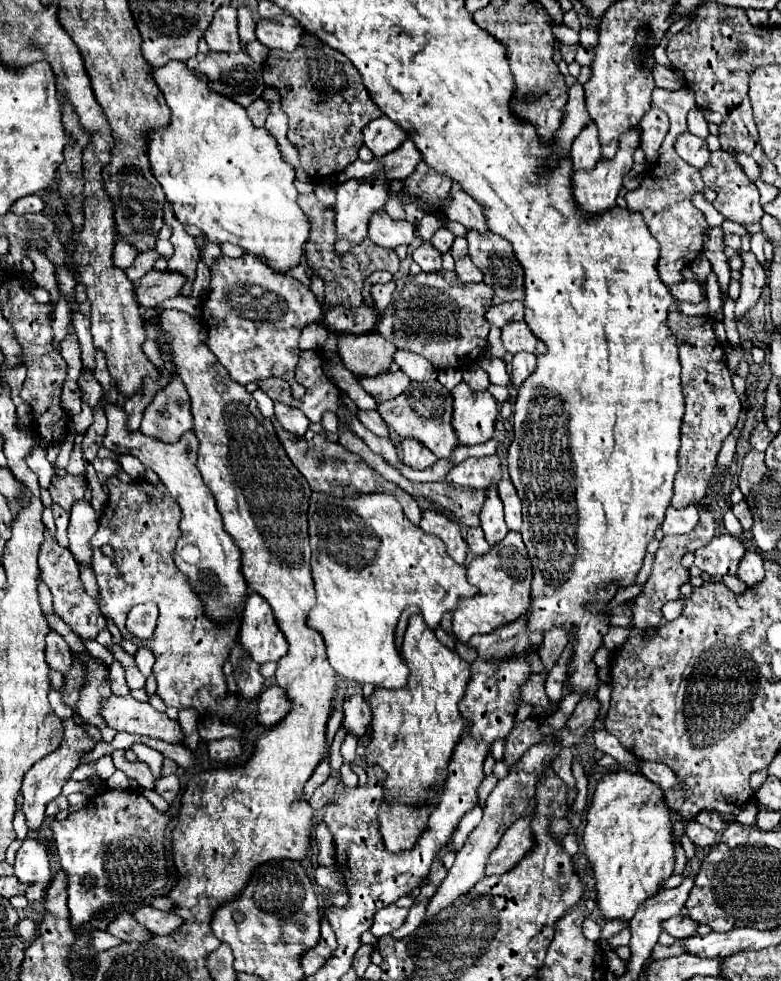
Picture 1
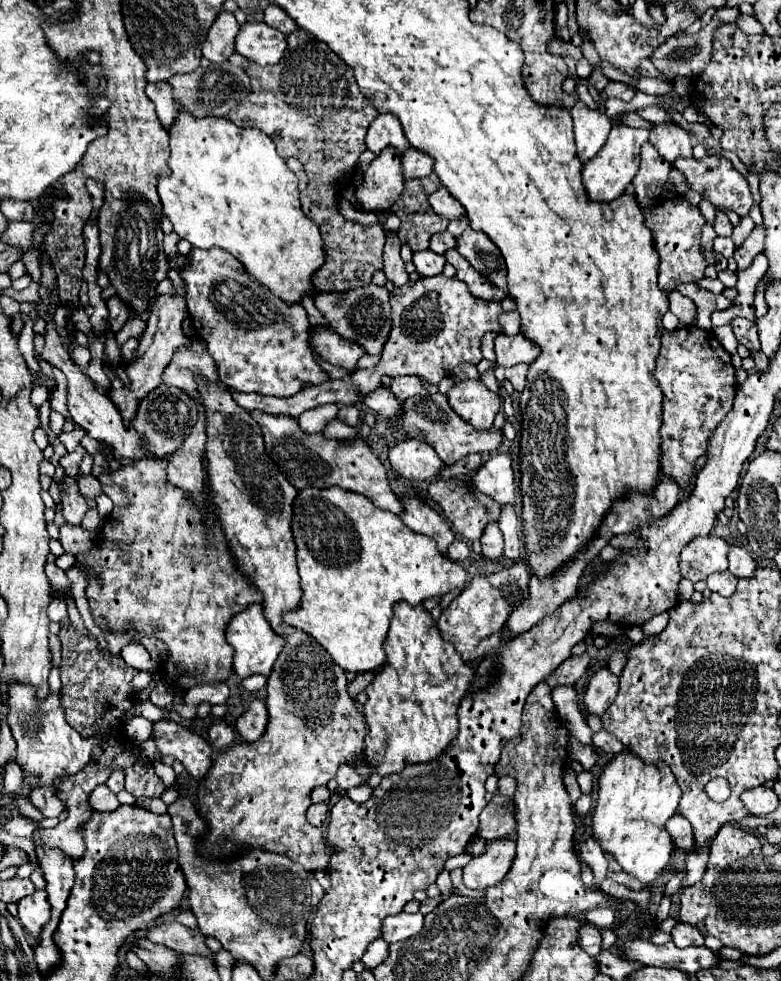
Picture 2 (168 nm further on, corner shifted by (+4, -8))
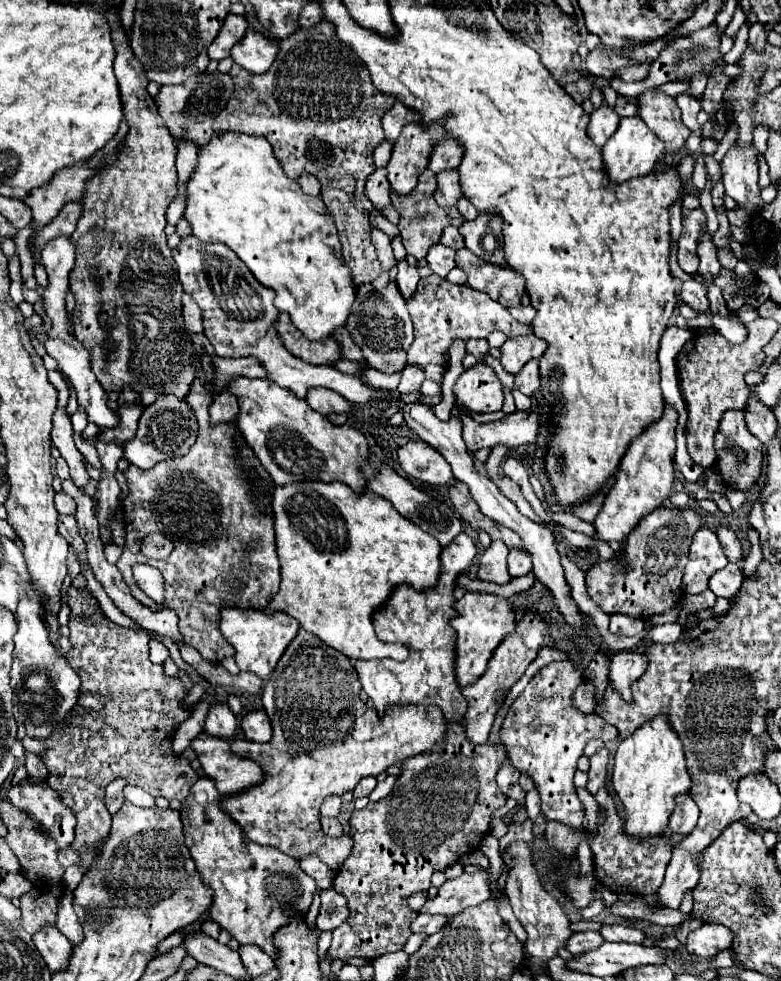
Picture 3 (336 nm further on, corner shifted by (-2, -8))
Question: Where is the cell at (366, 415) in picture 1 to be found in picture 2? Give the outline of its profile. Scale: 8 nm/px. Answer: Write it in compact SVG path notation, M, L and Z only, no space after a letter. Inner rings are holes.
M338 405L340 411L338 411L338 419L350 427L356 427L360 423L360 411L352 405Z

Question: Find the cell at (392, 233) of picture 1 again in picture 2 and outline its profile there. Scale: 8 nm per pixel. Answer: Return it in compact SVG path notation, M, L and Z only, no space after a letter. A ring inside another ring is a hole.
M396 231L386 233L384 273L386 273L388 281L392 281L396 287L400 287L400 285L404 285L408 281L408 273L404 269L402 257L400 257L400 239L396 237Z

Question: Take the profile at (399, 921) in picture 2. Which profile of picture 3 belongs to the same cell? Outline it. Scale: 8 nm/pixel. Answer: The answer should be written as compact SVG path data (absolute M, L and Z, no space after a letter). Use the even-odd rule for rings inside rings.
M420 913L414 919L414 923L412 923L412 931L414 933L428 933L428 935L432 935L432 933L444 929L446 923L448 923L448 917L442 917L442 915L422 915Z

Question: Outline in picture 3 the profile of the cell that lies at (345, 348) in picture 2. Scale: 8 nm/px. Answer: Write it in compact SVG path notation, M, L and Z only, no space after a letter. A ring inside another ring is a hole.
M280 311L278 321L274 321L274 327L278 337L282 337L282 345L286 345L286 349L294 353L294 357L300 357L306 363L332 365L342 359L340 345L334 339L320 339L320 341L306 339L300 333L300 329L292 325L292 321L284 311Z

